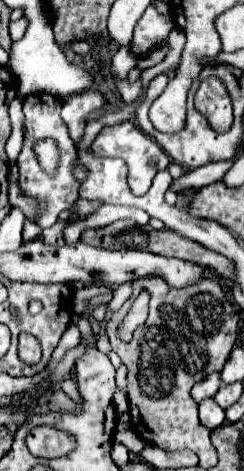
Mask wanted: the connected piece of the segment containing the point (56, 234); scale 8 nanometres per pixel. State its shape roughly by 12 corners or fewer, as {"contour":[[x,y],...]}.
{"contour":[[59,219],[42,230],[43,242],[65,245],[63,230],[68,223]]}

